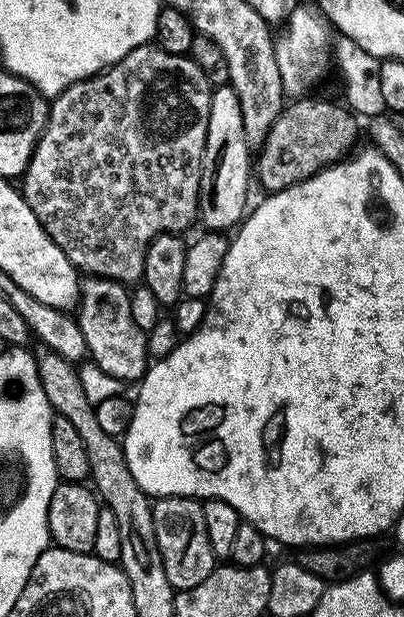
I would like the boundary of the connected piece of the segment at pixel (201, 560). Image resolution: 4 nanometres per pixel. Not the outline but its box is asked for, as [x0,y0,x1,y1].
[152,498,216,591]

